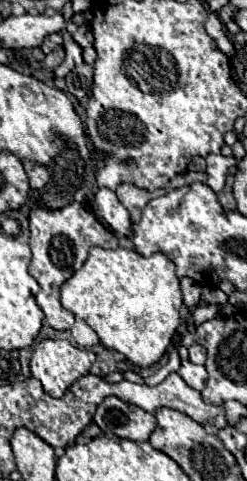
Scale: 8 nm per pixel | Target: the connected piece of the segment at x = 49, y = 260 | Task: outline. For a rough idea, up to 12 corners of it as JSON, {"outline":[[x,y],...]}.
{"outline":[[86,204],[30,212],[30,276],[54,330],[74,314],[60,286],[90,248],[118,248]]}

